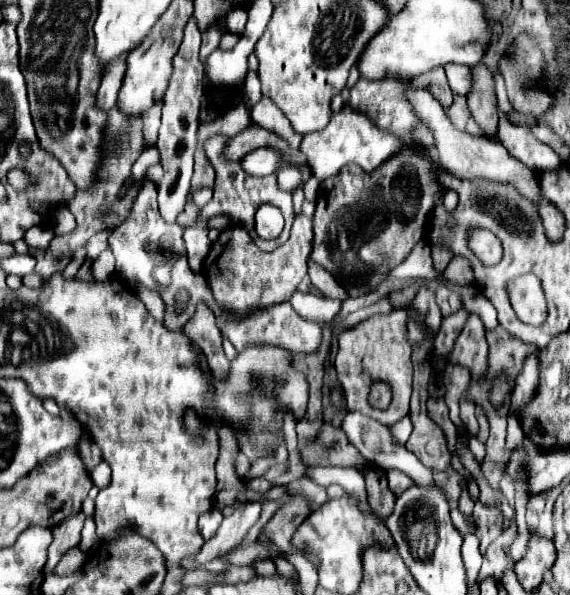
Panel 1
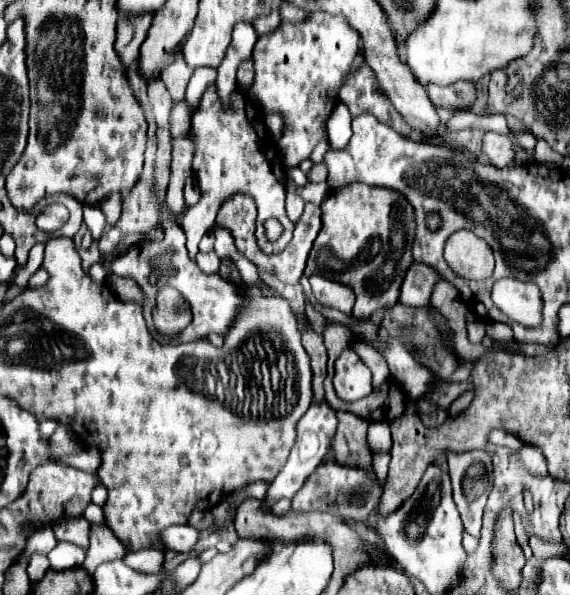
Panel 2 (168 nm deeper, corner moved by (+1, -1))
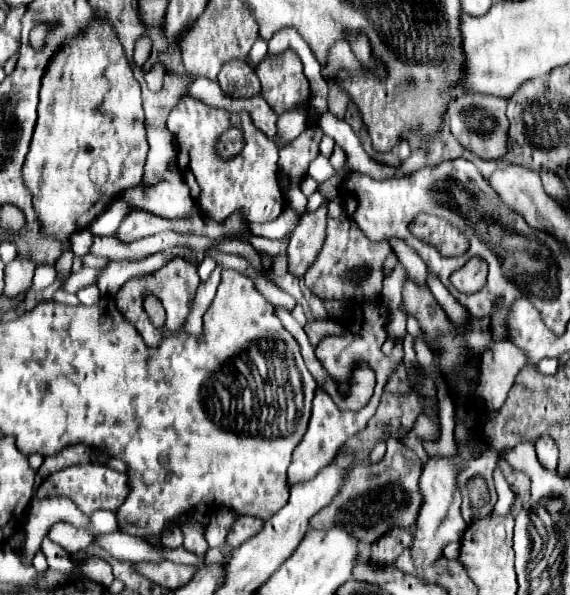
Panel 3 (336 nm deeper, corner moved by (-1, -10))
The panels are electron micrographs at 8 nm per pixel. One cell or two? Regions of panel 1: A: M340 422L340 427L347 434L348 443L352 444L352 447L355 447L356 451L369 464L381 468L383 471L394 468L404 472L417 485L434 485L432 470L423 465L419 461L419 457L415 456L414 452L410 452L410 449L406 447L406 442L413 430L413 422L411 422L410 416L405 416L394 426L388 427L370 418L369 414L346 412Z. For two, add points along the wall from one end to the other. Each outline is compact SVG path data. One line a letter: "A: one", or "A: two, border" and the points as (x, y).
A: two, border (390, 427), (390, 432), (394, 437), (405, 445)

